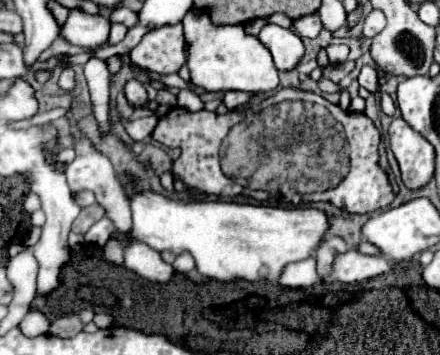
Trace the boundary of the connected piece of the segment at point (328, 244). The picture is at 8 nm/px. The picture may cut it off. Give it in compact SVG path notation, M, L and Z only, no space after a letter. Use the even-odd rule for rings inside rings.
M328 235L324 237L324 241L320 243L318 251L316 251L316 259L318 259L318 275L320 279L330 277L332 273L332 263L336 259L336 255L348 251L348 245L344 243L344 239L336 237L336 235Z

